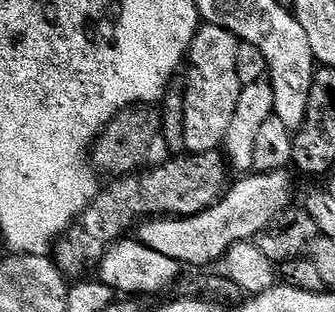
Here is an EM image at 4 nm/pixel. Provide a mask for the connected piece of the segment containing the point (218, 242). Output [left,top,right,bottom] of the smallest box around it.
[137,167,292,267]

